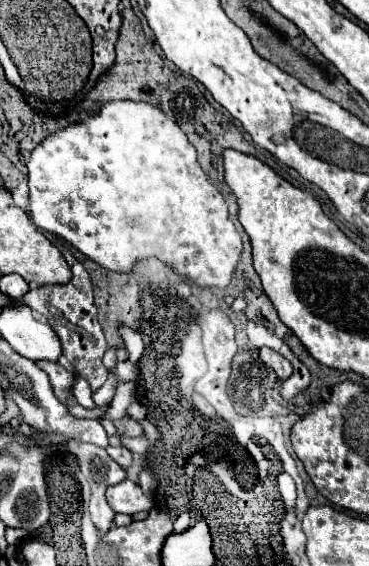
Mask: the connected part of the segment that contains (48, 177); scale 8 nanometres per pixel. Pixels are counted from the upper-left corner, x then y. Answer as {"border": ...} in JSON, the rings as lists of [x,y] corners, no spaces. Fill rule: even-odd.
{"border":[[[113,101],[103,105],[103,109],[85,119],[79,125],[71,125],[65,127],[53,135],[49,135],[39,147],[33,149],[31,159],[27,163],[27,177],[29,177],[29,201],[31,201],[31,215],[33,215],[33,223],[39,229],[45,229],[53,235],[63,237],[65,241],[69,241],[73,247],[77,247],[83,255],[87,255],[89,259],[93,259],[95,263],[99,263],[101,267],[107,267],[111,271],[117,273],[129,273],[131,267],[135,265],[135,261],[145,259],[145,257],[159,257],[161,261],[169,263],[175,267],[175,271],[179,275],[185,275],[189,281],[201,285],[201,287],[227,287],[231,281],[231,273],[235,271],[235,265],[239,261],[243,243],[241,243],[241,235],[235,231],[233,223],[229,221],[229,213],[227,213],[227,205],[223,201],[223,195],[207,181],[201,165],[197,163],[197,155],[193,145],[189,143],[187,135],[179,129],[179,125],[175,121],[171,121],[159,107],[151,107],[149,103],[135,103],[135,101]]]}

